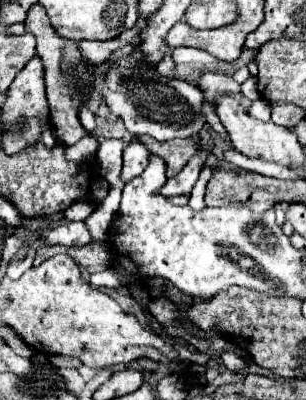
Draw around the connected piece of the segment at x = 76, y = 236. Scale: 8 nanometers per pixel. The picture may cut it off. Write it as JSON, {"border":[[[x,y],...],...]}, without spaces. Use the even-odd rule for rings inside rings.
{"border":[[[69,222],[69,224],[47,230],[43,240],[53,240],[53,244],[61,244],[61,246],[83,246],[91,240],[85,234],[89,232],[83,222]]]}

